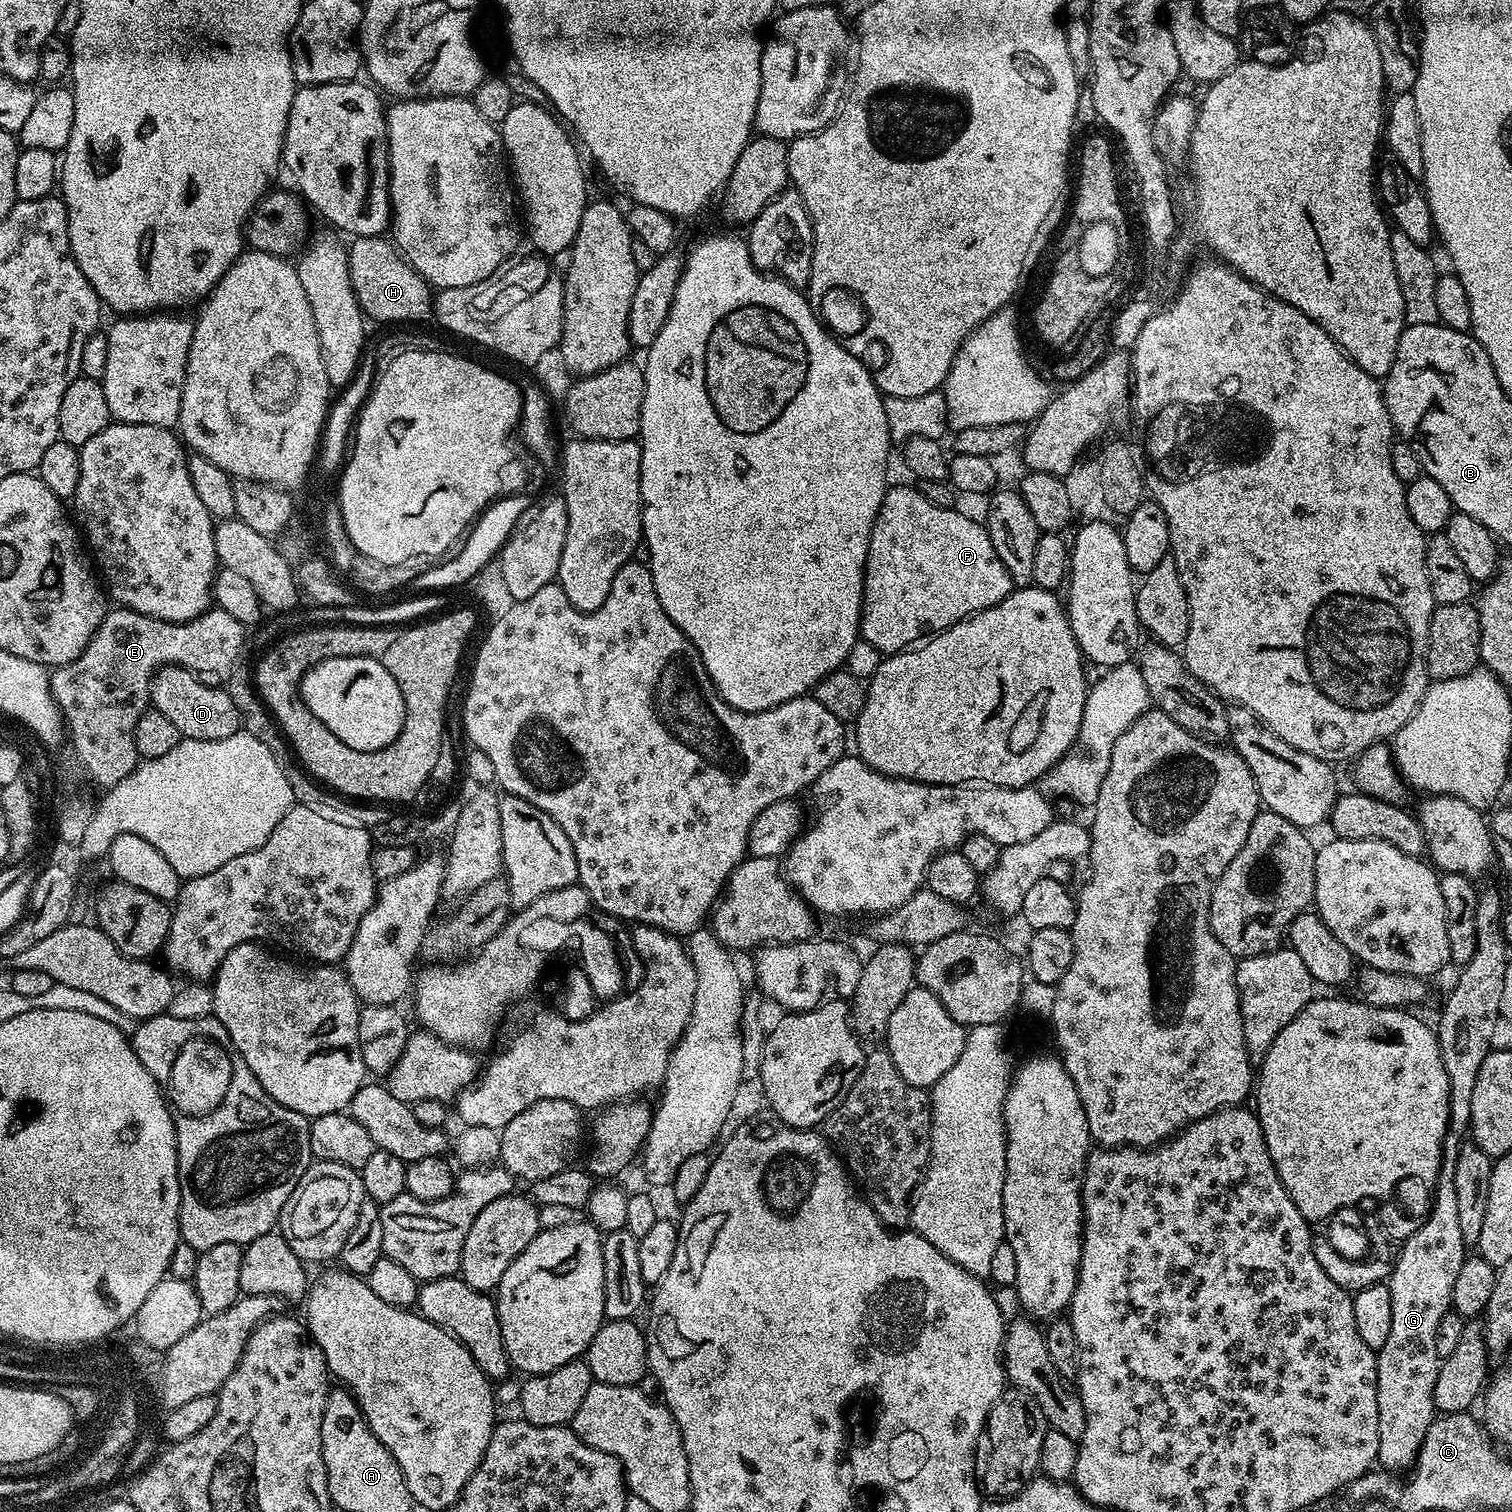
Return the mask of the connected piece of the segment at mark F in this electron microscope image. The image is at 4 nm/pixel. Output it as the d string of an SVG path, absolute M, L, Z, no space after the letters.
M900 484L897 488L892 486L885 491L882 498L882 506L878 510L876 521L870 534L870 550L864 567L864 609L860 615L861 637L866 642L870 642L870 646L877 648L881 654L891 654L911 649L917 642L923 641L926 634L939 634L950 625L966 619L967 616L972 616L975 612L981 612L998 602L1002 602L1014 591L1010 574L1006 570L1006 566L1002 566L1002 558L998 558L998 554L994 550L994 542L990 542L990 534L987 527L981 521L979 524L978 521L971 520L970 517L963 516L962 513L956 511L955 507L943 508L942 506L934 506L934 502L927 500L920 493L919 487L916 486L907 488L906 485Z

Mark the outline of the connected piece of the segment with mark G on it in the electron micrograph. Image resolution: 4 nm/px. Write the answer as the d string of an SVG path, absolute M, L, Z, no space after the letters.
M1488 888L1481 889L1477 893L1475 906L1475 952L1474 957L1470 962L1461 967L1460 976L1456 980L1454 988L1451 990L1444 1008L1436 1025L1437 1040L1439 1042L1440 1057L1443 1060L1443 1068L1446 1070L1448 1080L1448 1133L1444 1135L1443 1155L1440 1157L1440 1173L1436 1179L1436 1190L1432 1194L1432 1207L1428 1210L1428 1215L1421 1219L1420 1223L1412 1229L1412 1233L1403 1241L1404 1244L1400 1248L1400 1257L1397 1258L1396 1264L1391 1265L1390 1275L1386 1281L1388 1289L1390 1290L1390 1307L1392 1308L1392 1324L1390 1326L1390 1334L1386 1338L1386 1346L1382 1346L1376 1352L1376 1373L1378 1374L1378 1454L1376 1459L1381 1469L1387 1470L1393 1474L1403 1473L1405 1470L1411 1469L1416 1462L1416 1456L1420 1452L1422 1442L1426 1438L1426 1430L1432 1425L1432 1421L1437 1419L1438 1409L1434 1402L1434 1382L1438 1382L1438 1370L1440 1369L1441 1361L1436 1354L1436 1339L1438 1338L1438 1322L1442 1322L1442 1318L1452 1307L1452 1295L1454 1294L1454 1282L1458 1279L1458 1270L1462 1267L1466 1255L1466 1245L1462 1238L1462 1230L1458 1227L1458 1205L1456 1204L1454 1191L1454 1162L1458 1162L1458 1150L1460 1149L1462 1138L1459 1136L1467 1133L1470 1120L1470 1100L1473 1098L1474 1078L1477 1076L1478 1067L1482 1064L1488 1053L1491 1052L1493 1044L1492 1038L1496 1030L1496 1024L1499 1025L1499 1013L1502 998L1503 975L1506 974L1506 966L1510 963L1510 956L1508 956L1508 945L1504 940L1503 933L1503 911L1504 903L1498 891Z

